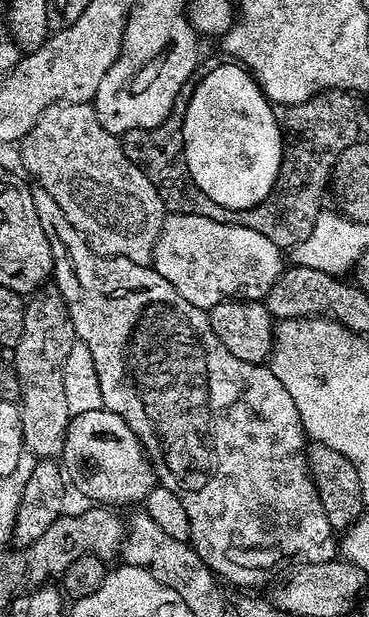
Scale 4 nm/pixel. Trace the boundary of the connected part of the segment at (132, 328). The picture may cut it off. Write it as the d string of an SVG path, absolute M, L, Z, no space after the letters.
M34 185L32 192L35 212L39 215L39 225L43 227L43 236L47 236L47 244L51 244L52 277L55 282L57 278L55 290L69 309L69 319L78 339L90 349L95 370L98 372L104 409L115 412L123 416L123 420L127 420L131 432L135 432L135 436L145 449L145 455L149 457L149 463L153 466L153 474L157 477L158 483L163 488L171 488L171 492L179 496L183 509L187 511L187 520L191 520L189 542L193 551L208 564L218 579L226 583L234 582L237 586L265 586L269 582L269 577L279 573L280 570L288 571L290 568L307 564L334 561L339 554L339 538L333 525L327 520L327 512L323 512L323 504L319 500L313 478L309 474L307 435L299 420L299 408L295 408L295 400L291 400L291 392L283 388L279 376L275 376L275 372L270 370L268 365L239 360L239 356L234 356L224 346L223 340L215 336L209 323L208 313L200 310L195 304L183 300L183 296L179 296L179 292L175 292L172 284L163 280L163 276L159 276L159 272L154 270L152 265L144 266L126 258L104 258L102 254L95 253L85 243L85 237L69 223L67 216L63 216L63 208L55 204L55 199L43 187Z

